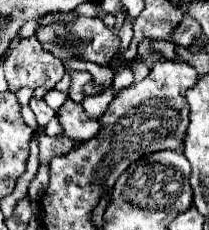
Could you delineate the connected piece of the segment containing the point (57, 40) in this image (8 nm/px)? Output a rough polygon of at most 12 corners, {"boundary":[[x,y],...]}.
{"boundary":[[81,16],[37,28],[61,62],[109,66],[121,48],[119,24]]}

